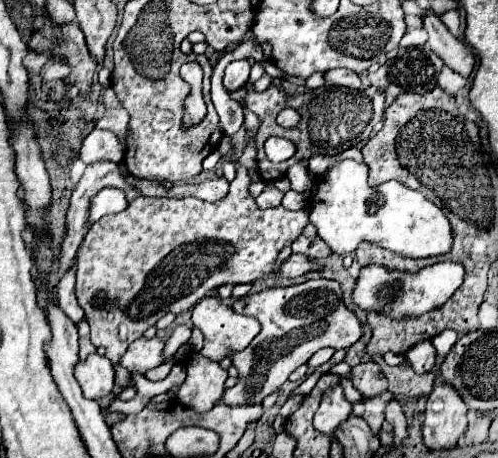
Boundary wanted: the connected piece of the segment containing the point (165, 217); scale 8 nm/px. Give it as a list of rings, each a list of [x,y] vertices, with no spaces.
[[[237,165],[237,177],[233,179],[231,183],[231,189],[229,193],[221,199],[221,201],[215,201],[215,203],[207,203],[207,201],[201,201],[201,199],[169,199],[169,197],[145,197],[139,196],[137,199],[133,199],[129,203],[129,207],[117,215],[107,215],[107,217],[101,217],[95,225],[91,225],[89,233],[85,235],[83,239],[83,245],[79,249],[79,269],[77,269],[77,299],[79,299],[79,305],[85,309],[85,317],[89,321],[89,327],[91,327],[91,343],[95,347],[105,347],[107,353],[105,357],[111,359],[113,367],[115,367],[115,381],[122,389],[125,387],[133,386],[131,383],[130,372],[125,368],[121,368],[119,361],[123,351],[129,347],[129,343],[133,343],[135,339],[139,339],[151,325],[155,325],[159,321],[159,317],[163,317],[165,313],[183,313],[187,309],[191,309],[199,299],[203,299],[209,291],[221,287],[221,285],[239,285],[239,283],[253,283],[257,279],[267,279],[267,277],[287,277],[287,279],[295,279],[295,277],[301,277],[309,271],[317,271],[319,269],[319,263],[315,263],[313,259],[305,257],[305,255],[289,255],[285,261],[281,261],[277,265],[277,253],[285,247],[285,245],[291,245],[293,239],[303,231],[303,225],[307,225],[307,213],[301,209],[301,211],[289,211],[285,207],[277,207],[277,209],[259,209],[255,199],[251,197],[249,193],[249,185],[251,185],[251,177],[247,175],[247,169],[239,167]]]

